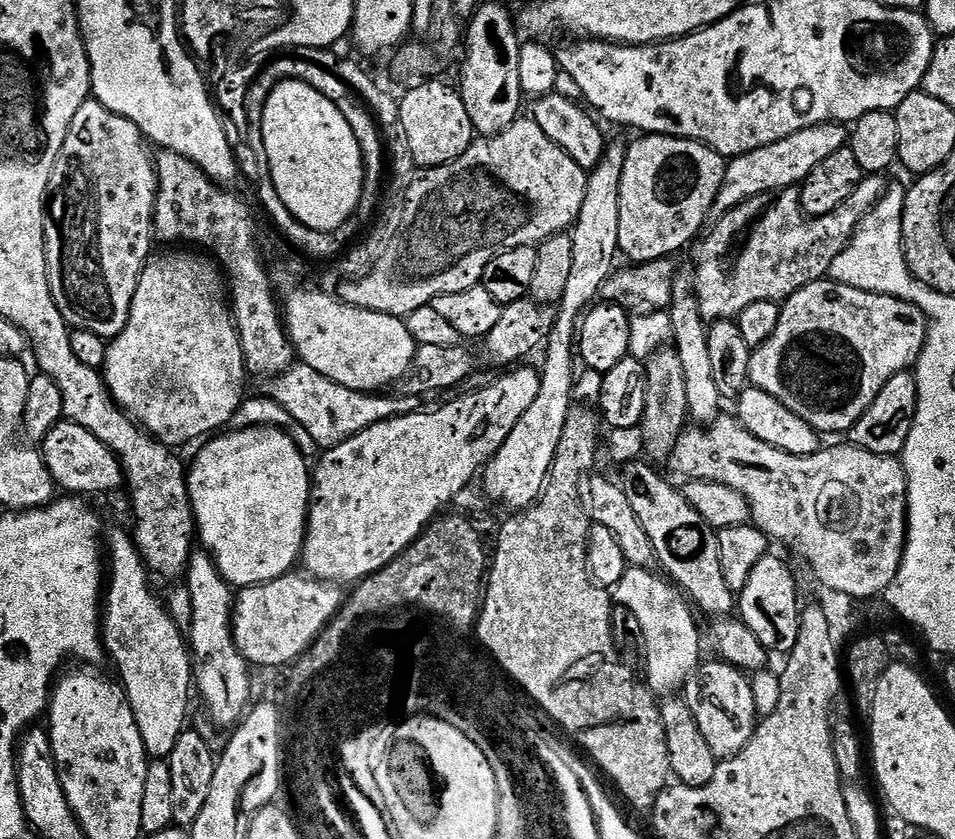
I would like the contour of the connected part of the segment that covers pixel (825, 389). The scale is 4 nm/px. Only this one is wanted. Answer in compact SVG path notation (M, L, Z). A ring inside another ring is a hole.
M831 278L815 280L806 286L802 286L802 290L798 290L783 301L778 326L774 326L774 334L770 334L768 341L760 344L752 353L748 379L751 387L766 390L766 394L778 398L778 402L782 402L788 410L794 410L798 414L798 418L802 418L804 422L810 422L810 426L817 432L821 434L827 434L827 432L847 434L858 422L858 418L862 418L862 414L866 414L866 410L872 405L874 398L878 398L882 386L886 386L886 382L890 382L890 378L894 378L894 374L909 371L920 359L927 337L928 318L918 306L886 294L878 294L870 290L858 290L849 284L839 284L837 280Z

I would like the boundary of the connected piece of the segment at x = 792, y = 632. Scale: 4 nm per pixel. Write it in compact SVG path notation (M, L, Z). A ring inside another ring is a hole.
M769 554L754 566L750 573L750 582L738 594L738 616L750 631L768 648L769 653L787 654L794 650L794 642L798 642L800 629L800 592L796 589L796 576L792 568L780 556Z

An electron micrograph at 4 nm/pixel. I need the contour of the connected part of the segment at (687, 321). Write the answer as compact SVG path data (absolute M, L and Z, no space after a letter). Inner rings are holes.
M691 269L680 271L673 277L671 302L666 309L673 326L672 340L678 358L682 362L682 374L686 374L686 402L693 421L707 426L721 413L722 397L714 382L714 369L710 362L710 342L706 321L699 312L695 294L695 275Z

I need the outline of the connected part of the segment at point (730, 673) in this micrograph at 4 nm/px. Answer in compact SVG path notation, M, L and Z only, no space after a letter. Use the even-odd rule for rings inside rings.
M701 663L684 681L682 695L694 714L694 722L698 722L698 730L702 730L702 735L706 737L710 750L714 750L717 758L727 758L741 752L750 742L758 715L754 694L751 693L751 679L733 664L715 663Z

